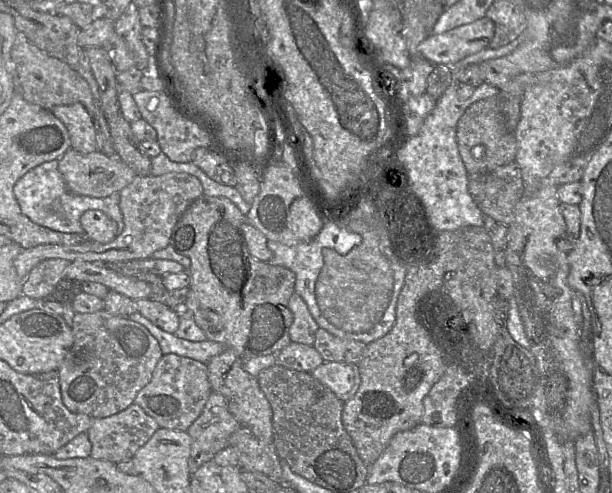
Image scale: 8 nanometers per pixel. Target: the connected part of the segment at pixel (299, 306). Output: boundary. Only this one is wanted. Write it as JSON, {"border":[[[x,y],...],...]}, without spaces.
{"border":[[[296,292],[289,300],[289,309],[294,316],[289,330],[291,341],[313,346],[316,332],[320,327],[311,315],[305,301]]]}

